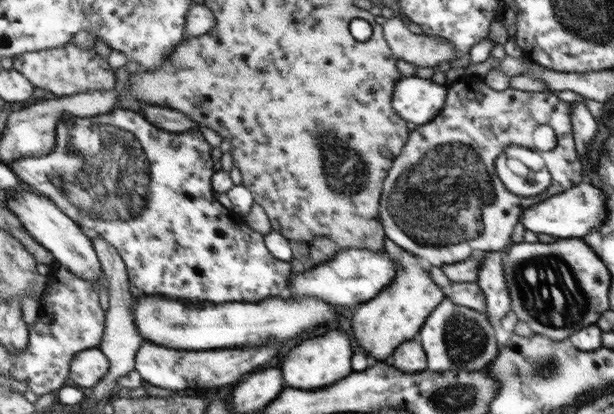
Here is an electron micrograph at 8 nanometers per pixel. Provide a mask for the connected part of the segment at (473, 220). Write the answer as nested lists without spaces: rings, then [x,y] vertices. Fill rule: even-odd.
[[[463,79],[446,85],[446,89],[448,95],[443,111],[440,111],[434,120],[414,128],[412,137],[408,136],[408,145],[404,146],[404,153],[400,152],[400,161],[396,161],[392,177],[386,177],[384,180],[382,205],[382,220],[388,239],[402,245],[410,253],[424,257],[430,265],[436,267],[470,259],[476,252],[496,252],[504,249],[504,245],[508,245],[510,241],[510,233],[518,221],[518,215],[523,215],[524,211],[527,211],[526,207],[540,203],[542,199],[548,199],[552,195],[558,195],[562,193],[562,189],[570,189],[582,181],[582,165],[576,155],[575,135],[572,135],[572,107],[570,103],[558,99],[554,92],[528,93],[511,88],[500,91],[491,89],[476,79],[470,79],[468,95],[466,81]],[[548,124],[556,132],[557,139],[557,145],[552,151],[544,151],[541,154],[551,173],[550,186],[546,191],[530,197],[508,191],[497,177],[496,158],[513,145],[531,148],[534,128]]]

